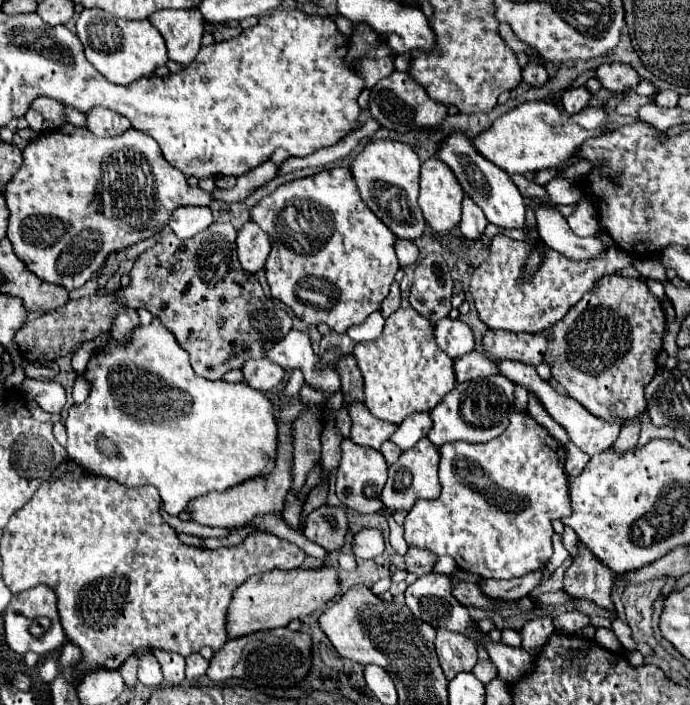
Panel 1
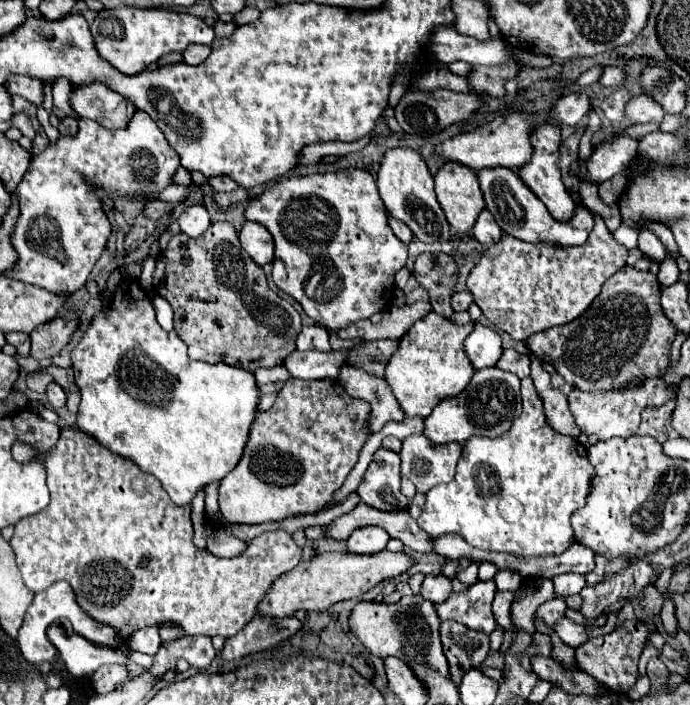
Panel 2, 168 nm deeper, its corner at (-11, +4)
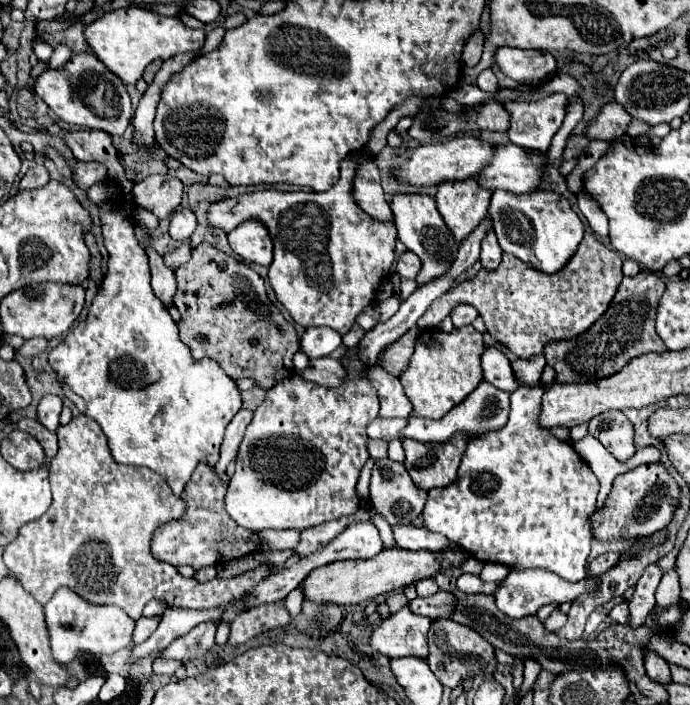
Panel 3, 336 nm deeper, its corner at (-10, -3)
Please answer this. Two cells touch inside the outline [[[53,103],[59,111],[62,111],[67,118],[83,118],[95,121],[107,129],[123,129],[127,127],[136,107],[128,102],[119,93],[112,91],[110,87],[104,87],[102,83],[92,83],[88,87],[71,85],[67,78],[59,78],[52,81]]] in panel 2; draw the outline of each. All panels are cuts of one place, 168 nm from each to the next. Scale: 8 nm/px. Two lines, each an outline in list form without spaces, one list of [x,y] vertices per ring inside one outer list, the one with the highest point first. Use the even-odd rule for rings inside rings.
[[[59,78],[52,81],[52,98],[53,103],[59,111],[62,111],[67,118],[78,118],[71,105],[74,85],[68,82],[67,78]]]
[[[102,83],[74,86],[71,105],[78,118],[90,119],[111,130],[127,127],[136,112],[133,103]]]

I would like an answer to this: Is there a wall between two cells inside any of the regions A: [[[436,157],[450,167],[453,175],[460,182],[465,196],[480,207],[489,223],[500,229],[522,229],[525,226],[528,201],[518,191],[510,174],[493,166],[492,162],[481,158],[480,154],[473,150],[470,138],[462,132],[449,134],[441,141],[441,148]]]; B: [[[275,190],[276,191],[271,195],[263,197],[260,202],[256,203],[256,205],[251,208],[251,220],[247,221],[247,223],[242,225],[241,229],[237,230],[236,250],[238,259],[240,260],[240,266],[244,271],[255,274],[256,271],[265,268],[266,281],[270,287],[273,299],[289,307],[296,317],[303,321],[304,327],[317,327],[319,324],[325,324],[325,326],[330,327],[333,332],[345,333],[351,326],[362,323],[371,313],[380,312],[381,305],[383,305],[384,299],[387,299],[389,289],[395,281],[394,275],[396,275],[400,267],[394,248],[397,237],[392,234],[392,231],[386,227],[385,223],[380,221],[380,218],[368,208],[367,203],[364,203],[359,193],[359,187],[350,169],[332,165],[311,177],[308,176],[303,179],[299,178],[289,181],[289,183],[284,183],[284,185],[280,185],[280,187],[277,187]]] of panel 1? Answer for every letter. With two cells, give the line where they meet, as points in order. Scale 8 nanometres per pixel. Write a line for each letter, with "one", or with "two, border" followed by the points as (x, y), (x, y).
A: one
B: two, border (251, 220), (262, 229), (269, 239), (270, 250), (264, 264), (265, 267)

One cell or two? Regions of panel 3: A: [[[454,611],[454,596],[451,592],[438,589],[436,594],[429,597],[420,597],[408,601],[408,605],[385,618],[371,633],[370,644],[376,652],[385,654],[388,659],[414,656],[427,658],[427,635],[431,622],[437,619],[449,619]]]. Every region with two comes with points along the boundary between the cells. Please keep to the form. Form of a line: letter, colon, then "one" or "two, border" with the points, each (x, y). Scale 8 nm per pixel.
A: two, border (406, 608), (414, 613), (425, 615), (432, 620)

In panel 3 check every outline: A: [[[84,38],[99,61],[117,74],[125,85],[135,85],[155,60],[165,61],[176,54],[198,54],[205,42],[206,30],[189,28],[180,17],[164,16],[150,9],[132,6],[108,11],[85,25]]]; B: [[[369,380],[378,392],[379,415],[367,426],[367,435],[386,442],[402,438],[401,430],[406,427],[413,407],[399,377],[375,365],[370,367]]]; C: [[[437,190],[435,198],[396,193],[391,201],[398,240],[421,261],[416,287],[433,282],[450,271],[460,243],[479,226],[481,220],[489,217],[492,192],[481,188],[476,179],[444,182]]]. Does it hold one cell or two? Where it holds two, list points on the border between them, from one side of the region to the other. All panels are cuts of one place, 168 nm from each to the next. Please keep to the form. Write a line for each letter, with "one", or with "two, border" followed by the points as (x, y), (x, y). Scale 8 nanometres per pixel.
A: one
B: two, border (379, 415), (382, 417), (403, 417), (406, 419)
C: two, border (435, 198), (435, 206), (439, 215), (459, 244)

